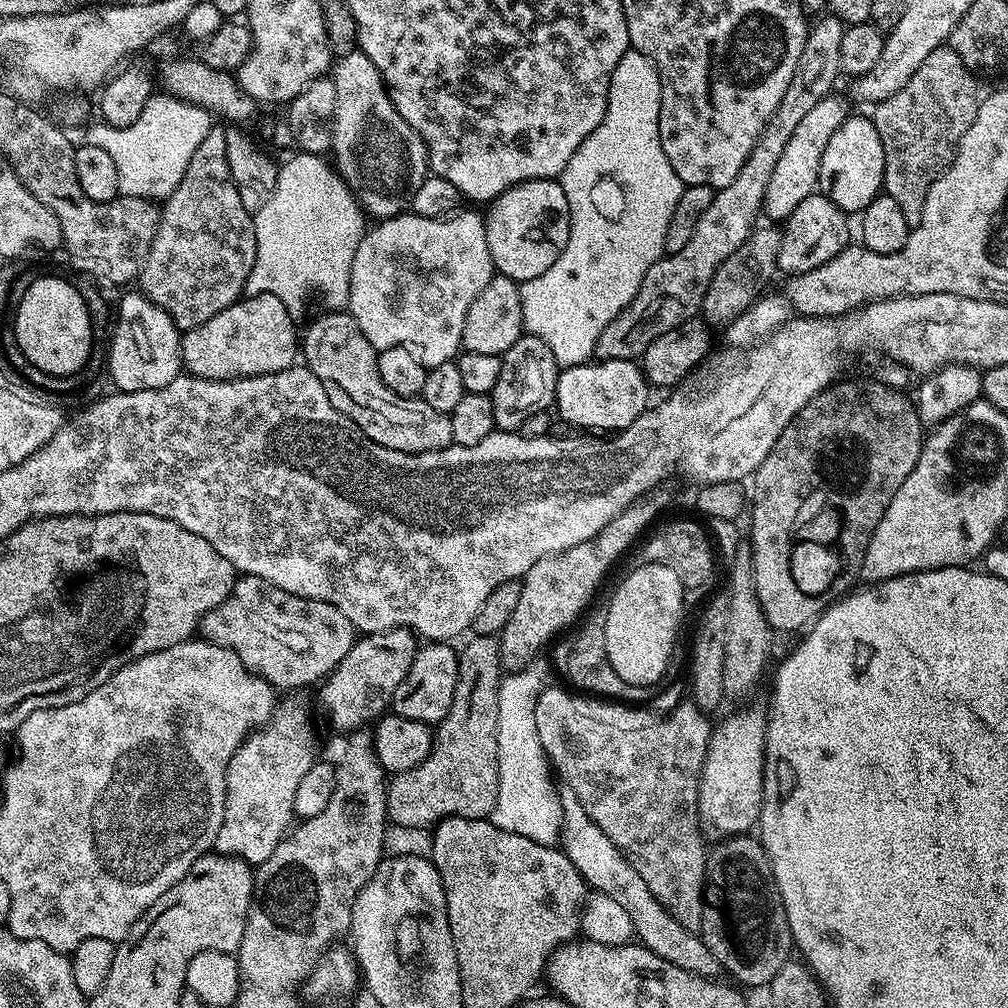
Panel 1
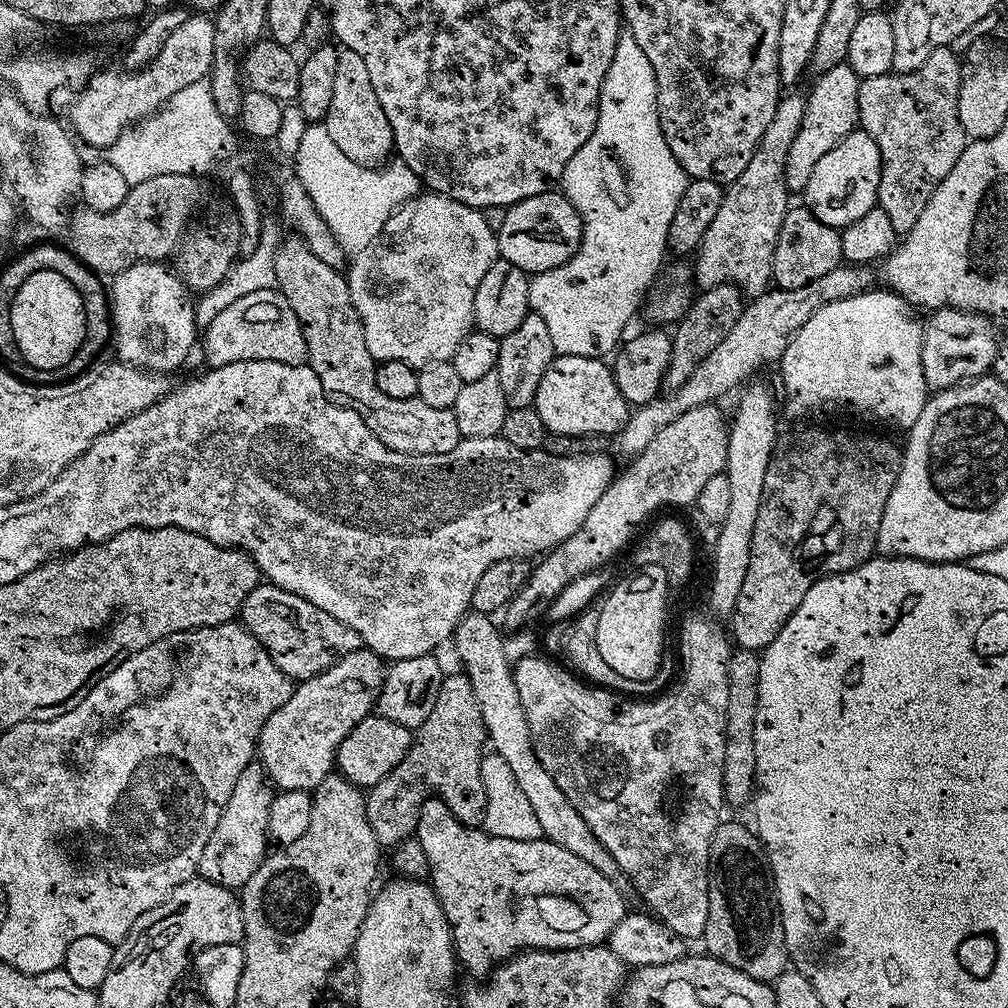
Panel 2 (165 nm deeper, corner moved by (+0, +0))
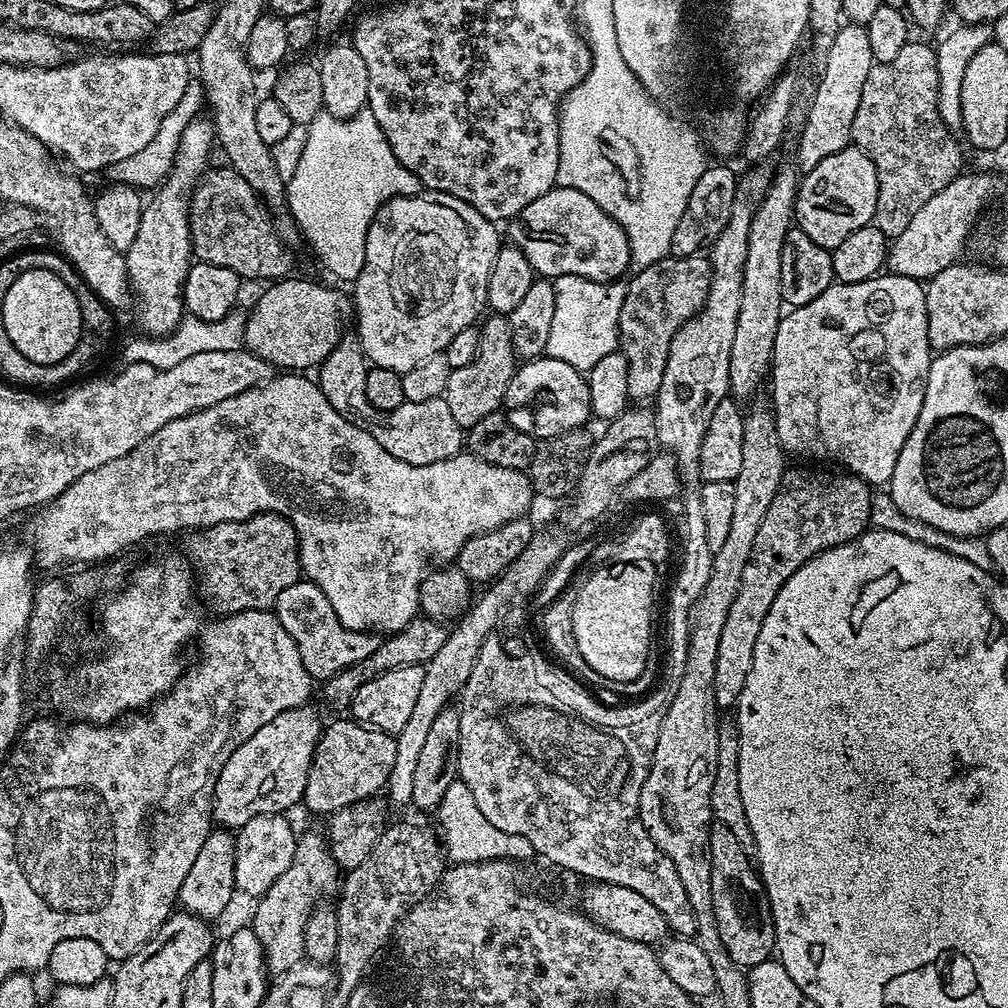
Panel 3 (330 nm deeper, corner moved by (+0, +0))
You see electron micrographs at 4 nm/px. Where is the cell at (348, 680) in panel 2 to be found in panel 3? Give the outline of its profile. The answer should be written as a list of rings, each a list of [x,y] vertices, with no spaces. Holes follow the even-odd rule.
[[[310,704],[294,707],[270,718],[266,726],[250,734],[250,738],[226,758],[226,766],[222,766],[218,774],[212,795],[212,818],[221,829],[238,830],[246,826],[250,818],[275,812],[284,814],[289,811],[287,808],[303,801],[310,762],[322,731],[322,723],[312,707]]]

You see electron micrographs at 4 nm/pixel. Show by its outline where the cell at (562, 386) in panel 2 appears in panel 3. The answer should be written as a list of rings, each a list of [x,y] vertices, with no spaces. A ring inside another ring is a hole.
[[[547,354],[535,360],[524,360],[512,375],[507,387],[505,405],[512,408],[524,408],[540,400],[536,413],[532,416],[530,431],[540,440],[549,440],[563,432],[585,427],[592,416],[590,406],[590,390],[585,373],[566,362],[558,362],[558,358]]]

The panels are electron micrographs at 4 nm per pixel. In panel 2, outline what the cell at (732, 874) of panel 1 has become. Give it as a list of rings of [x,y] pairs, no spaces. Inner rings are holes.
[[[725,819],[714,830],[714,838],[710,838],[710,858],[708,859],[708,893],[710,894],[710,914],[706,918],[706,930],[702,937],[702,944],[705,944],[707,955],[716,956],[722,962],[734,966],[734,970],[742,970],[742,974],[750,974],[750,978],[763,980],[765,982],[775,982],[789,967],[790,961],[786,950],[786,938],[784,937],[784,927],[780,917],[780,907],[776,901],[776,883],[772,881],[772,867],[768,865],[768,855],[764,852],[764,845],[760,843],[759,836],[751,827],[744,824],[735,824],[734,821]]]

